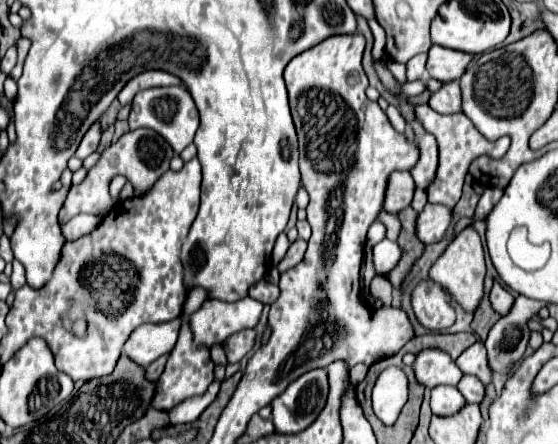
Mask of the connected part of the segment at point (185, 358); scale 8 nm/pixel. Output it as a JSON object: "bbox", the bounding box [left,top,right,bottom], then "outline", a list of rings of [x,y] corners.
{"bbox":[151,313,215,411],"outline":[[[185,313],[183,315],[183,325],[181,325],[181,331],[179,331],[177,345],[169,353],[165,371],[159,377],[157,385],[155,385],[155,397],[151,399],[151,407],[157,409],[157,411],[171,411],[181,401],[203,395],[207,391],[207,387],[211,385],[211,381],[215,379],[213,377],[213,369],[215,369],[215,365],[213,365],[211,357],[209,357],[209,351],[207,349],[201,349],[201,347],[195,349],[193,335],[191,335],[191,329],[189,329],[189,315]]]}

